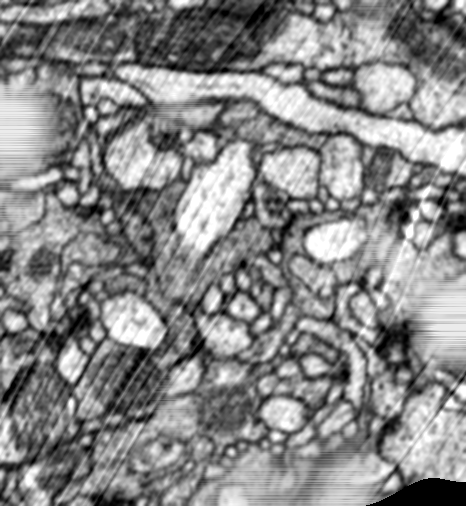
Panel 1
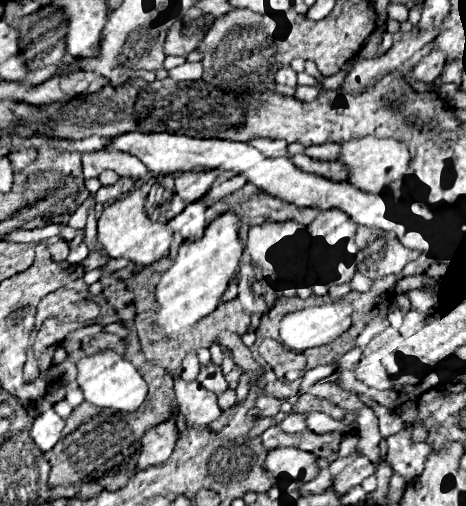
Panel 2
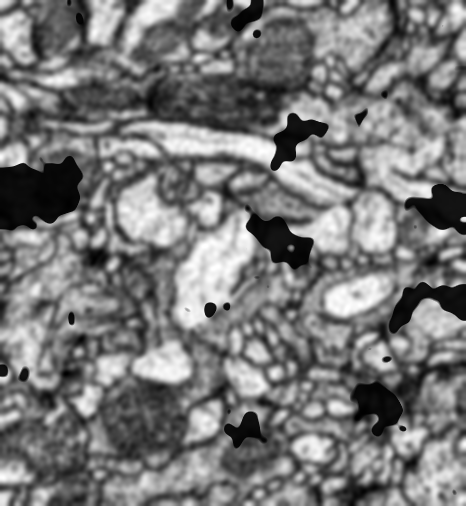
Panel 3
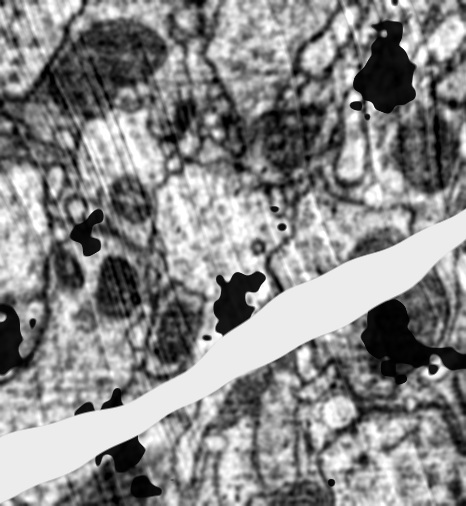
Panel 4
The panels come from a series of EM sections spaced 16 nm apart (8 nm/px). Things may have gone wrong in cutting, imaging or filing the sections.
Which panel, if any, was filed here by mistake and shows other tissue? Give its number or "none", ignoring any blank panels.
4

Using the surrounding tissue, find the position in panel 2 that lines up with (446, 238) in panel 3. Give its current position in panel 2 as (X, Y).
(404, 265)

